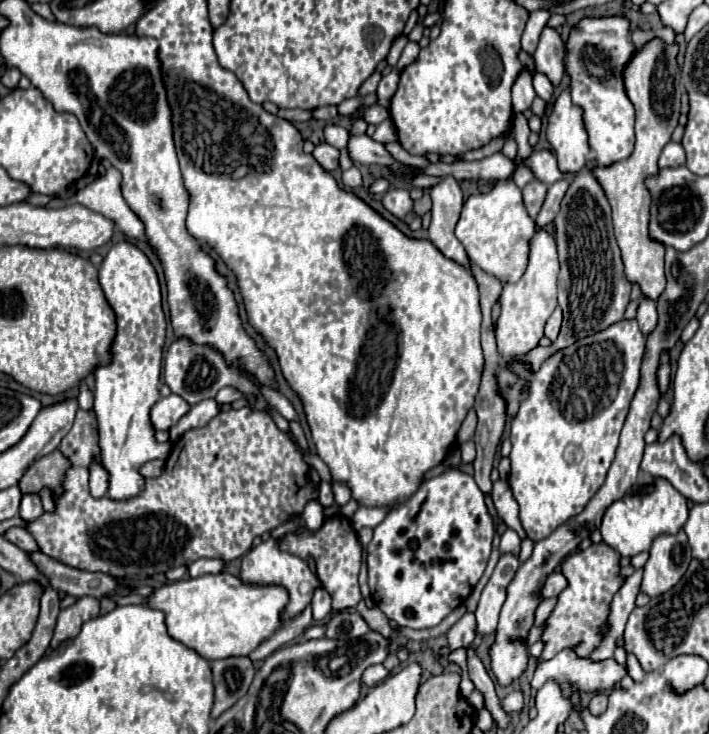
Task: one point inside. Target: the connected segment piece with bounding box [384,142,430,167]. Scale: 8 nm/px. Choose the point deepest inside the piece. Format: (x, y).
(394, 148)

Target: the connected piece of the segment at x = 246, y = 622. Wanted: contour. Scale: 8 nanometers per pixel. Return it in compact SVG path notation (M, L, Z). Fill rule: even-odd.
M231 573L165 583L147 597L147 605L151 609L161 609L165 613L167 633L207 661L249 655L257 649L283 625L279 615L287 601L287 591L281 585L247 585Z

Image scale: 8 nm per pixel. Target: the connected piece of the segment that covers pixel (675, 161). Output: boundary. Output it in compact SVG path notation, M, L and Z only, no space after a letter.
M669 141L661 151L659 167L663 169L663 167L679 167L679 165L685 165L685 149L681 143Z

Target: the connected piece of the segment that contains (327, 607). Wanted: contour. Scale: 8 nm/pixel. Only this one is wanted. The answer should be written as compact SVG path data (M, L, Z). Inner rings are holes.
M319 587L315 591L313 601L311 601L311 609L313 609L313 619L315 621L323 621L325 617L329 617L329 613L331 613L331 597L323 587Z

